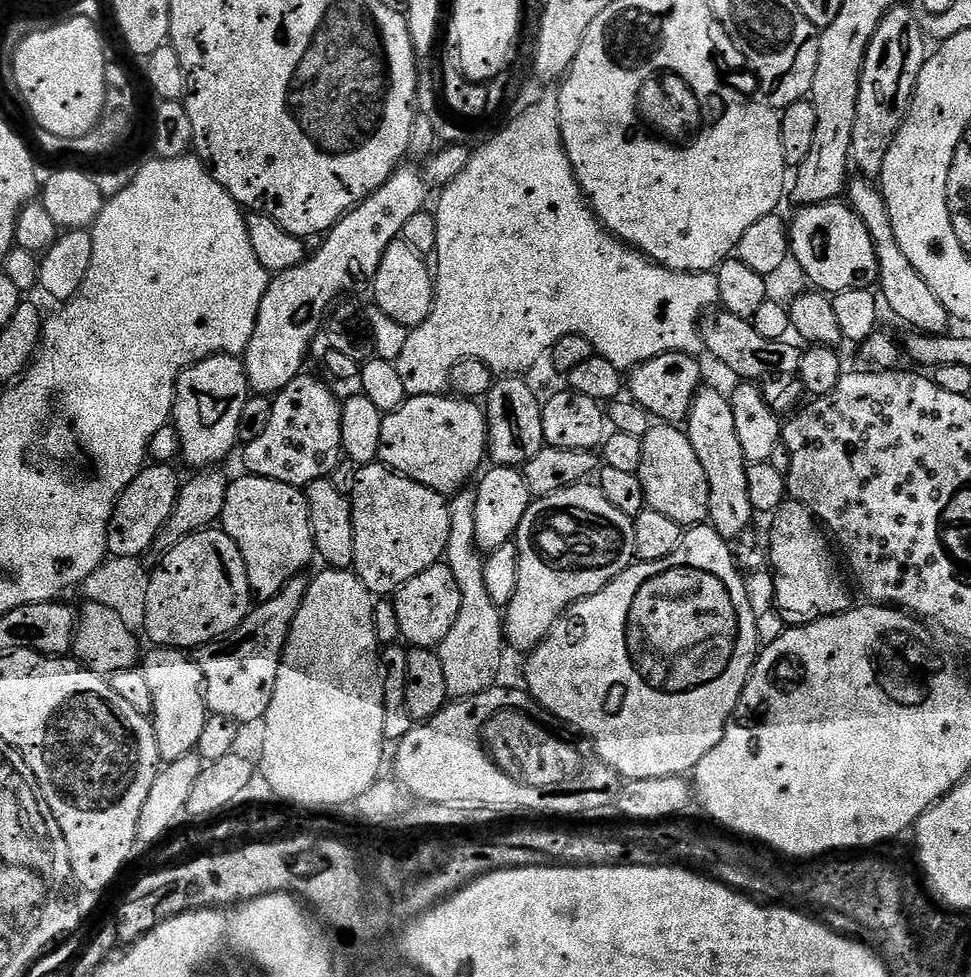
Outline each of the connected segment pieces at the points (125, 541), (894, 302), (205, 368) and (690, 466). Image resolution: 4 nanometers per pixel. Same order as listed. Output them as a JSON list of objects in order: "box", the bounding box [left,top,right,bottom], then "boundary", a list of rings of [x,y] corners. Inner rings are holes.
[{"box":[108,463,181,558],"boundary":[[[149,463],[126,486],[126,490],[116,500],[112,517],[108,523],[108,556],[122,558],[140,558],[143,552],[151,549],[158,538],[162,526],[174,510],[174,502],[180,493],[181,477],[176,477],[172,464]]]},{"box":[846,178,950,336],"boundary":[[[856,178],[849,183],[846,189],[846,200],[850,207],[856,211],[858,218],[866,222],[866,230],[870,230],[870,238],[876,243],[876,253],[880,263],[880,278],[878,292],[883,303],[892,307],[892,312],[900,320],[905,320],[909,329],[926,332],[930,336],[939,336],[949,331],[950,317],[946,306],[938,302],[938,294],[926,286],[922,274],[910,266],[910,258],[902,254],[902,246],[894,238],[894,226],[890,222],[890,214],[886,210],[884,195],[871,179]]]},{"box":[171,356,249,470],"boundary":[[[207,356],[176,379],[171,423],[176,425],[183,463],[193,464],[196,470],[208,470],[231,454],[240,439],[238,422],[242,422],[242,409],[249,395],[248,375],[240,356]]]},{"box":[638,422,710,526],"boundary":[[[660,422],[649,428],[642,439],[642,466],[638,475],[645,505],[658,510],[658,514],[666,514],[666,518],[674,518],[682,526],[705,523],[709,519],[710,486],[706,482],[706,470],[702,470],[702,462],[698,462],[698,454],[690,446],[687,431]]]}]

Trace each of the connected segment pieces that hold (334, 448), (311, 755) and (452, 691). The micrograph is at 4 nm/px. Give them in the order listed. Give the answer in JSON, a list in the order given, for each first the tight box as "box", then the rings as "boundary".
[{"box":[243,374,342,490],"boundary":[[[301,374],[296,376],[280,392],[275,393],[270,410],[270,422],[266,431],[254,442],[243,445],[243,471],[250,476],[270,478],[274,482],[286,482],[290,486],[304,490],[310,482],[322,480],[333,475],[336,463],[342,460],[342,418],[341,401],[316,376]]]},{"box":[258,570,384,810],"boundary":[[[323,570],[315,577],[311,577],[306,598],[298,610],[298,614],[292,623],[292,629],[288,635],[288,641],[282,654],[282,662],[278,666],[277,682],[274,683],[273,697],[270,698],[269,709],[262,721],[265,724],[265,742],[262,754],[258,759],[258,772],[268,783],[268,788],[280,800],[285,800],[286,805],[293,806],[297,801],[307,801],[312,810],[324,810],[322,808],[336,808],[339,804],[351,805],[364,794],[366,790],[381,779],[380,763],[384,760],[384,731],[382,730],[382,714],[384,713],[384,695],[382,694],[382,677],[380,675],[380,652],[376,642],[374,630],[374,597],[368,591],[368,587],[357,578],[352,570]]]},{"box":[438,490,506,698],"boundary":[[[461,490],[451,497],[448,506],[450,542],[446,563],[450,574],[454,574],[458,581],[458,590],[462,590],[462,610],[458,610],[458,622],[454,622],[450,634],[446,634],[440,643],[438,655],[442,662],[442,674],[446,677],[446,690],[452,698],[477,696],[479,692],[486,692],[493,687],[497,683],[496,675],[500,672],[506,649],[502,609],[494,606],[486,590],[485,557],[474,538],[475,505],[475,491]]]}]

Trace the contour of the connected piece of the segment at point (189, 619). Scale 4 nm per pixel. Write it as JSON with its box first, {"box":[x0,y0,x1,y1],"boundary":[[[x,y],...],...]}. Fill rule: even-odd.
{"box":[142,526,254,650],"boundary":[[[213,526],[207,528],[204,532],[195,532],[186,538],[182,538],[182,542],[178,542],[178,546],[174,546],[170,551],[163,553],[163,555],[159,557],[159,560],[160,565],[158,565],[154,570],[151,569],[148,578],[149,593],[146,594],[145,622],[142,627],[144,632],[148,631],[148,636],[153,640],[151,642],[153,645],[161,648],[196,650],[205,644],[211,644],[213,640],[218,640],[228,636],[248,617],[248,613],[254,604],[254,597],[250,590],[248,575],[246,574],[246,562],[238,550],[238,546],[219,527]]]}

